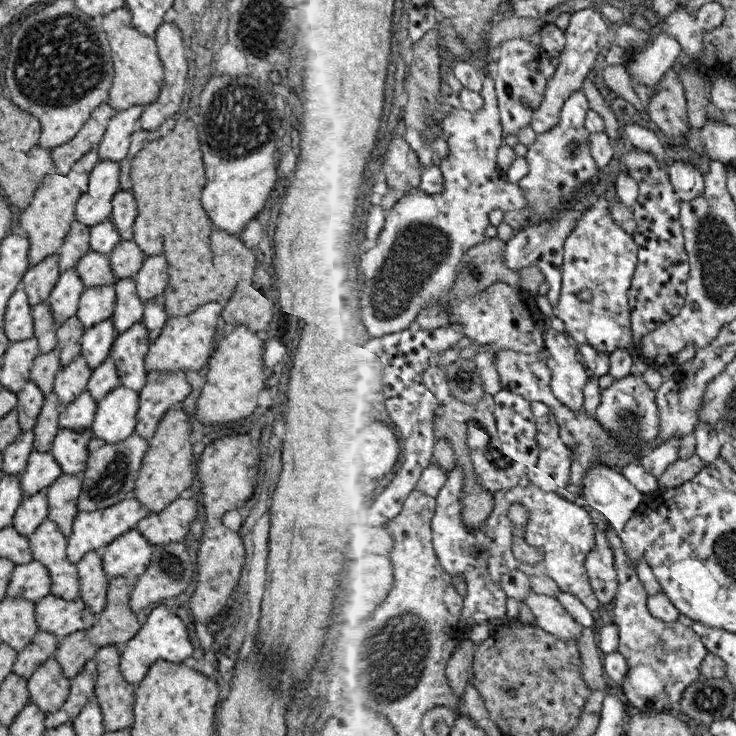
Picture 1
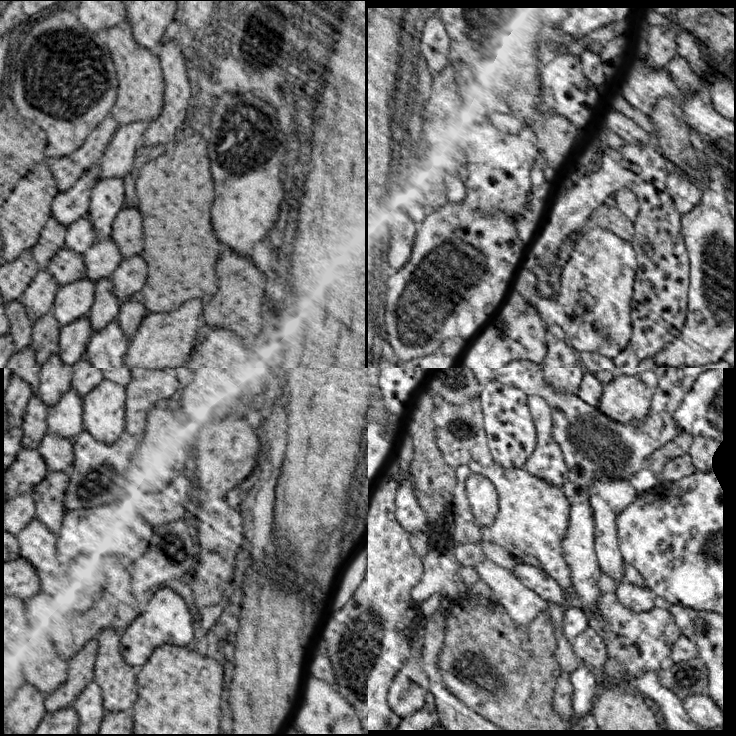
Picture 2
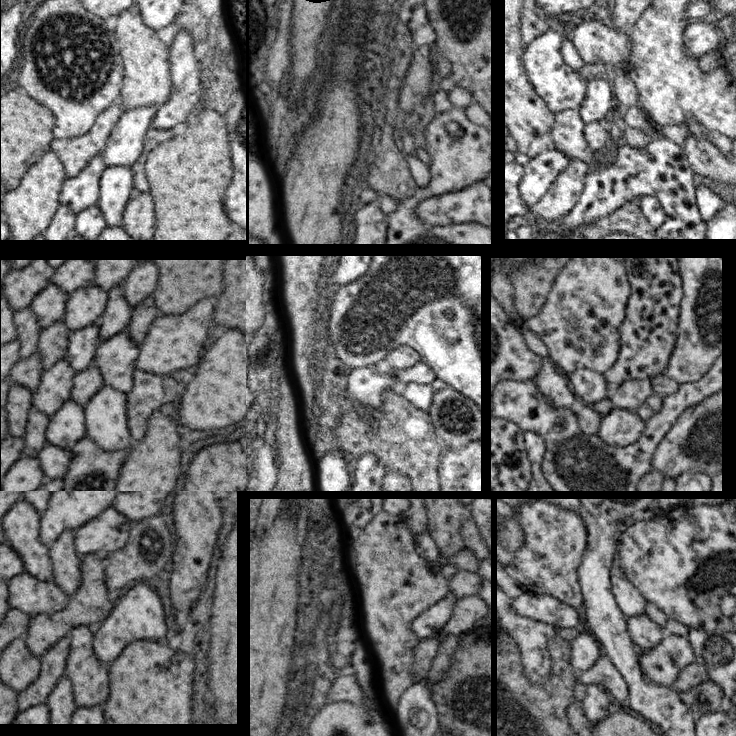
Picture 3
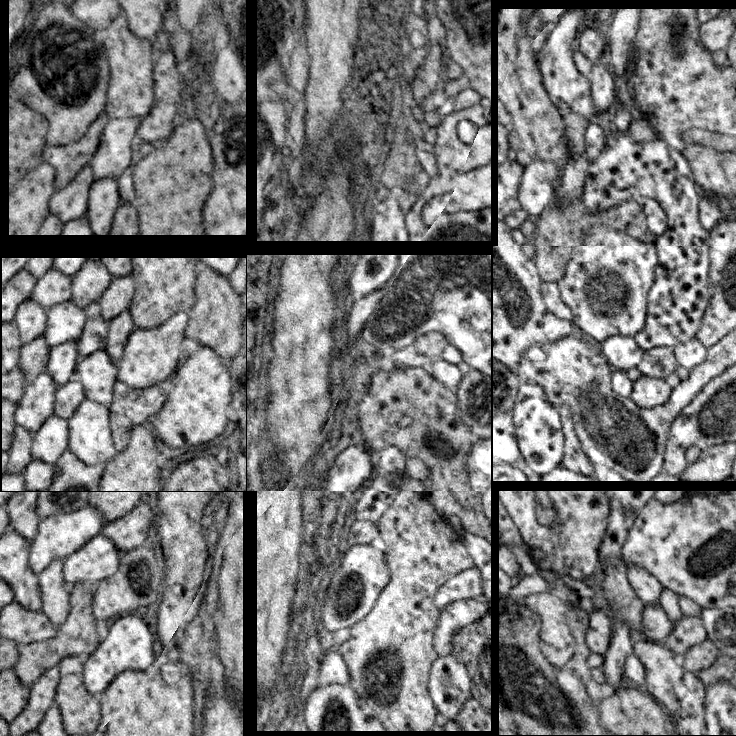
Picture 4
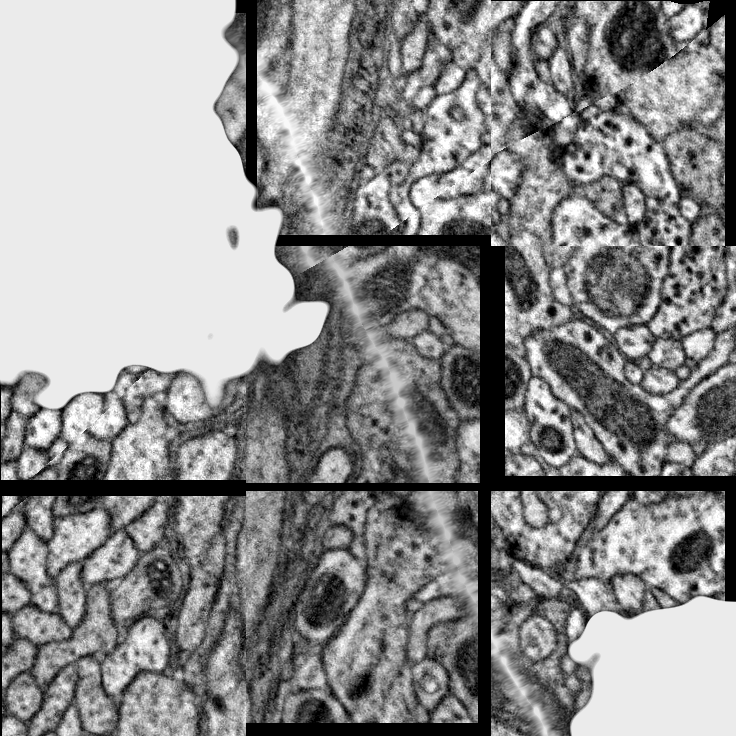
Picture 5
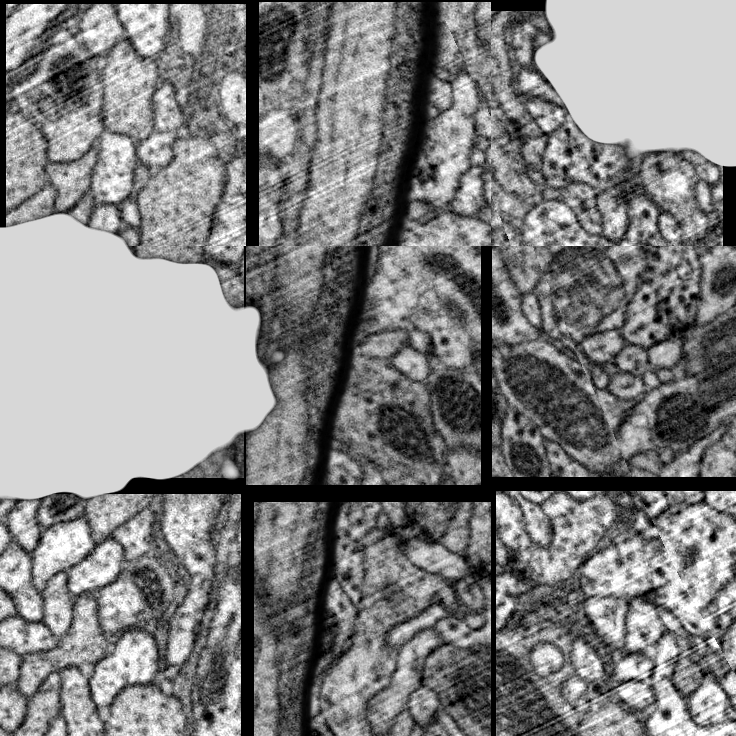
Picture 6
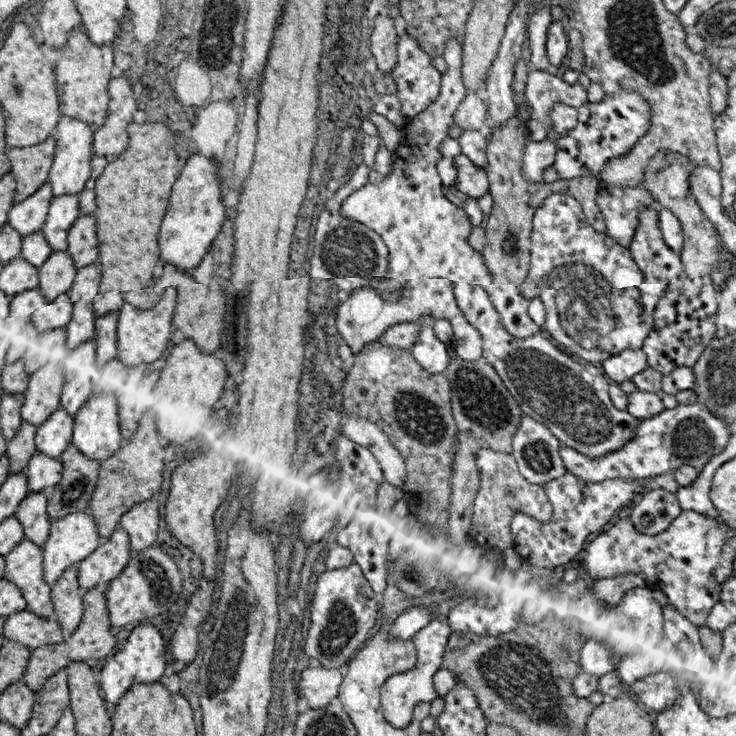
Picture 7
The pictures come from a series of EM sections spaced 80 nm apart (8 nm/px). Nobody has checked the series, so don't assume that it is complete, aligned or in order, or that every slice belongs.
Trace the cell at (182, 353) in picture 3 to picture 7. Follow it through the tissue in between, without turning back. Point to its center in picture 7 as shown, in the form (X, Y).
(142, 335)

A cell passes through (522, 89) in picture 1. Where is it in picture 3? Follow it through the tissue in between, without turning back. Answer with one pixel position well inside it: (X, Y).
(562, 88)

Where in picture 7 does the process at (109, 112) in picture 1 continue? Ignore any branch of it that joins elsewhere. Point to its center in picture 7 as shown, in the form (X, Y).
(31, 167)

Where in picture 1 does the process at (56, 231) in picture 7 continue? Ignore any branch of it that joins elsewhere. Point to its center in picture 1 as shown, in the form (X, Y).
(103, 181)

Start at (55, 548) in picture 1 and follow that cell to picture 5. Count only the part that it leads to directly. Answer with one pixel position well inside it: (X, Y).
(28, 558)

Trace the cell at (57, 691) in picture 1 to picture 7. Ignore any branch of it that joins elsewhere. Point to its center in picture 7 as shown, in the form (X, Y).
(15, 704)

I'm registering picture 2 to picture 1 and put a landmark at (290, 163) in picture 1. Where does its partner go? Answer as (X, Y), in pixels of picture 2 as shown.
(303, 176)

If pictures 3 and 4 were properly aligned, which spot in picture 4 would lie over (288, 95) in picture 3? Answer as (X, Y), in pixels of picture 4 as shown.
(310, 96)

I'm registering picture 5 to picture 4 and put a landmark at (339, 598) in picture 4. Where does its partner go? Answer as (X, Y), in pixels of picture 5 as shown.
(322, 602)

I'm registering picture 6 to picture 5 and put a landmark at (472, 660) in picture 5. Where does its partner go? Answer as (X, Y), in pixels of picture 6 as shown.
(471, 689)

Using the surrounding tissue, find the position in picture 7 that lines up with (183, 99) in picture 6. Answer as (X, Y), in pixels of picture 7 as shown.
(146, 83)

